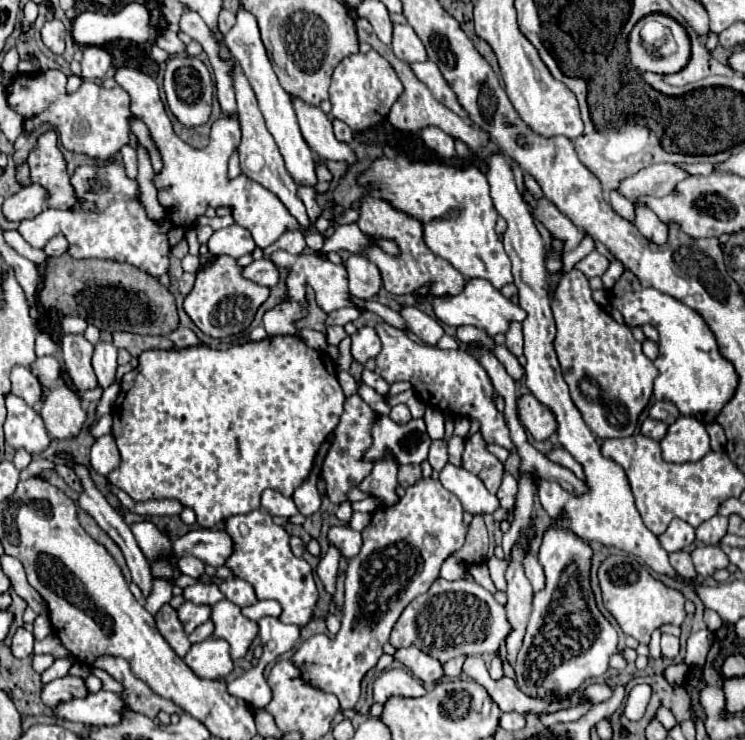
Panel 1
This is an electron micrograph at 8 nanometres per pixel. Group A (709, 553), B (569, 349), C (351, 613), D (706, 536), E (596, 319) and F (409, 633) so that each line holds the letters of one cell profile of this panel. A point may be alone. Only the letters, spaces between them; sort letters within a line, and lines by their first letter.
A
B E
C
D
F

